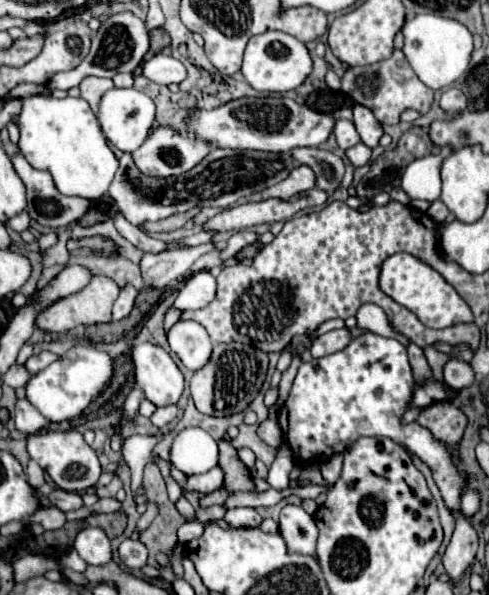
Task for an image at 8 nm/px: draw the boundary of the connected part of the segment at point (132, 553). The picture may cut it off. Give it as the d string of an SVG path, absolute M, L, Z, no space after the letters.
M127 538L119 546L119 560L131 570L139 570L147 562L147 548L139 540Z

